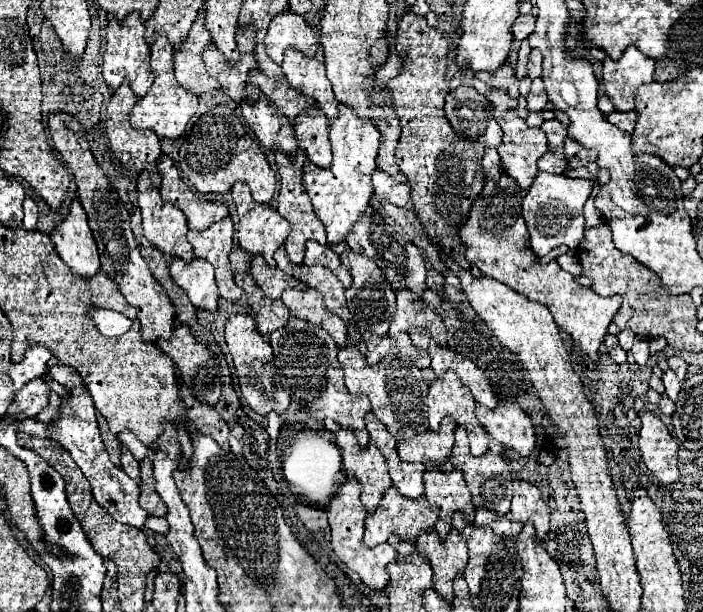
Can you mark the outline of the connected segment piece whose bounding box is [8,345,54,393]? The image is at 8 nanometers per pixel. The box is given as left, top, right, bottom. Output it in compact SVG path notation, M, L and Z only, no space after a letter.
M32 345L32 347L26 349L24 359L20 363L10 363L8 375L12 379L14 393L20 391L24 387L24 383L28 383L36 377L42 377L52 355L54 353L50 349L46 349L44 345Z

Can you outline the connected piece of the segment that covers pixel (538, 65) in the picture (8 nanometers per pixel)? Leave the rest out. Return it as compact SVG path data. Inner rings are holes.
M532 49L530 57L528 57L528 77L534 79L540 75L542 75L542 57L540 57L538 49Z

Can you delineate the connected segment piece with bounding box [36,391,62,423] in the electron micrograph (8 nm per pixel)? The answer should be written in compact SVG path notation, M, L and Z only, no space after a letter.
M52 391L52 397L50 397L50 403L36 415L36 419L48 423L48 421L54 421L56 417L60 417L60 407L62 407L62 399Z

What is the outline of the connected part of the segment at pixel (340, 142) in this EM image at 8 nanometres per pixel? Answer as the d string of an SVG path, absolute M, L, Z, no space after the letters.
M338 105L340 115L336 121L330 121L330 143L332 143L332 165L330 169L320 169L312 163L304 163L304 189L312 199L314 213L326 227L328 245L344 243L348 233L364 215L368 201L374 193L370 173L376 169L376 155L380 149L380 131L372 119L360 119L356 109L350 105Z

